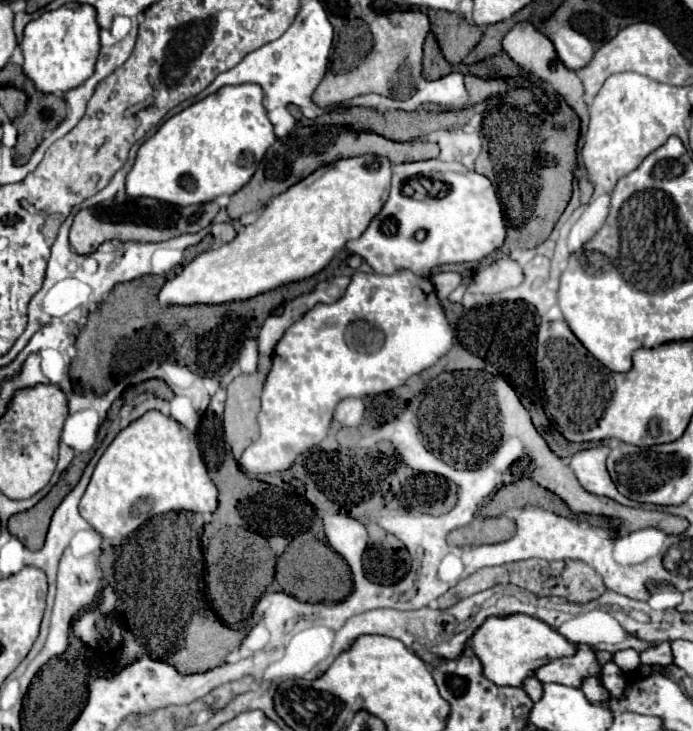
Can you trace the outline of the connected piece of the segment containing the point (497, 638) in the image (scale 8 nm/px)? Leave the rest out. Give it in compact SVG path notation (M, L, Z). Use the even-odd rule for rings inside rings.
M524 614L506 618L490 616L468 640L468 648L472 648L474 654L480 658L484 676L496 686L522 686L526 678L532 678L536 674L536 668L556 658L572 656L576 652L576 644L572 644L566 636L552 630L546 622Z

